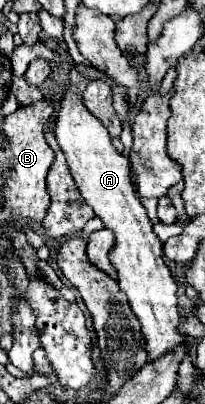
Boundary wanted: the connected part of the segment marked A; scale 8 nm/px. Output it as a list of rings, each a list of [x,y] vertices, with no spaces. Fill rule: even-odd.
[[[66,85],[62,93],[62,101],[56,109],[54,119],[54,135],[66,155],[72,179],[76,181],[80,195],[88,205],[92,205],[96,217],[102,219],[104,227],[112,230],[115,235],[116,243],[110,249],[108,259],[118,273],[120,291],[126,293],[128,303],[140,321],[148,361],[156,361],[164,353],[174,351],[174,347],[188,347],[186,337],[178,333],[178,325],[182,321],[176,299],[178,287],[164,263],[163,243],[153,231],[146,209],[132,187],[130,161],[114,149],[108,131],[94,115],[88,113],[76,85]]]

